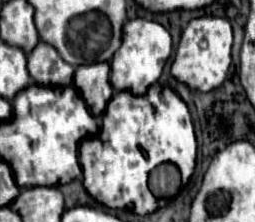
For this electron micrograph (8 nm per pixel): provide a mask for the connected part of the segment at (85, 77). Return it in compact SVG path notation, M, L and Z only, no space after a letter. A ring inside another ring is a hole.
M100 62L78 66L74 74L74 86L78 88L78 92L82 92L82 98L86 100L90 112L94 116L100 116L114 92L110 86L110 64Z

